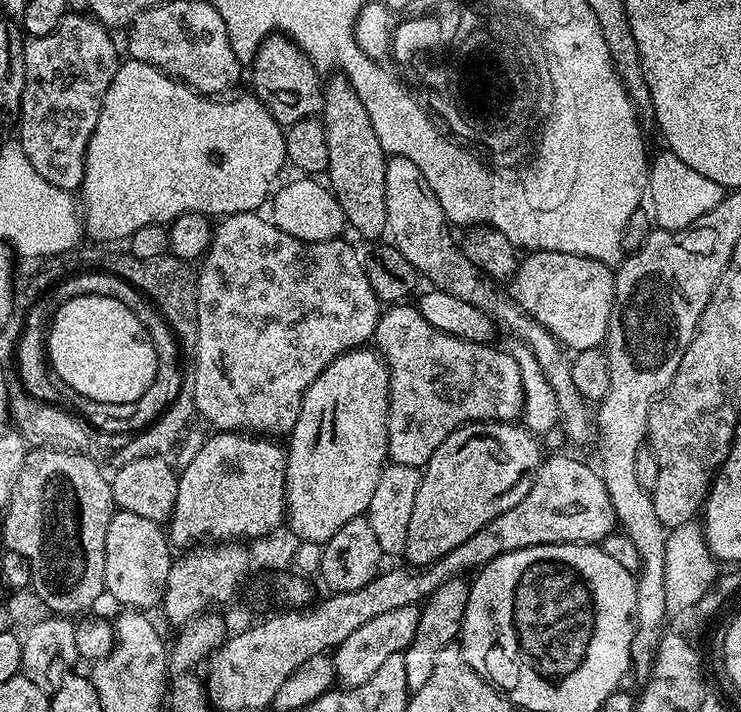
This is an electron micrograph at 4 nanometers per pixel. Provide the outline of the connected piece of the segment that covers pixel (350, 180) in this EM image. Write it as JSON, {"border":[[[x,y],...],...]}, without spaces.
{"border":[[[332,74],[337,76],[327,77],[324,84],[324,111],[322,113],[322,119],[324,121],[324,129],[326,130],[326,150],[328,151],[328,171],[326,173],[327,183],[330,185],[330,189],[333,195],[336,197],[338,203],[341,204],[341,208],[347,216],[347,223],[350,228],[357,232],[360,236],[365,236],[366,239],[376,242],[385,235],[384,227],[386,226],[386,166],[388,161],[386,159],[386,153],[384,147],[378,142],[378,134],[374,134],[374,122],[370,122],[370,114],[366,110],[366,106],[362,106],[362,98],[358,98],[358,94],[354,90],[354,86],[348,81],[348,77],[343,74]]]}

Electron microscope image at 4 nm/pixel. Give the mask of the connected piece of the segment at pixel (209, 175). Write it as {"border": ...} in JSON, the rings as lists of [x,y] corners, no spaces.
{"border":[[[131,58],[125,59],[125,61],[125,64],[124,61],[117,63],[114,82],[110,82],[110,90],[106,90],[106,98],[102,98],[102,110],[98,114],[98,126],[94,126],[94,134],[90,134],[90,142],[86,146],[86,154],[84,155],[84,181],[81,182],[78,189],[78,204],[82,209],[83,231],[87,233],[87,235],[89,232],[89,234],[96,240],[120,240],[120,242],[124,242],[127,241],[128,237],[134,234],[134,230],[140,229],[141,226],[150,226],[151,224],[162,224],[167,226],[172,223],[174,218],[178,218],[187,212],[200,212],[202,215],[209,218],[223,218],[226,216],[233,216],[239,212],[254,212],[263,209],[263,204],[265,207],[266,201],[273,195],[274,189],[277,187],[278,181],[276,182],[276,179],[279,178],[280,171],[282,171],[283,168],[286,168],[286,146],[284,145],[285,129],[272,117],[272,111],[270,111],[262,101],[257,100],[255,95],[233,95],[231,98],[213,98],[210,96],[204,96],[200,92],[195,92],[194,89],[189,88],[183,80],[175,80],[173,76],[167,76],[162,69],[155,68],[153,64],[147,64],[141,60],[133,60]]]}

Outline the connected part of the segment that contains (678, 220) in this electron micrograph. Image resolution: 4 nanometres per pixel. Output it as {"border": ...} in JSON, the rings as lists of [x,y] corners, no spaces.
{"border":[[[667,148],[663,149],[657,157],[656,155],[651,159],[649,165],[649,187],[648,198],[652,200],[652,208],[650,207],[653,221],[661,231],[677,232],[680,229],[686,229],[690,225],[695,224],[696,220],[702,214],[709,213],[724,197],[724,190],[718,186],[716,182],[705,178],[702,174],[698,174],[686,163],[682,162],[680,158]]]}

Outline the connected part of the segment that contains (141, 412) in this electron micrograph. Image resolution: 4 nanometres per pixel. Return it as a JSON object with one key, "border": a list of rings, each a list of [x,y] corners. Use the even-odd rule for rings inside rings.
{"border":[[[83,270],[76,271],[62,280],[58,280],[48,291],[42,293],[40,299],[29,309],[27,316],[24,317],[24,329],[21,331],[20,340],[16,344],[14,364],[20,367],[18,379],[24,385],[24,389],[29,396],[67,409],[88,421],[98,431],[135,434],[158,419],[178,398],[182,377],[180,354],[182,354],[182,348],[177,343],[177,338],[172,332],[171,326],[167,324],[162,313],[143,292],[114,273],[101,270]],[[79,296],[118,298],[118,302],[122,302],[122,306],[134,310],[138,322],[142,322],[142,326],[148,331],[148,337],[151,338],[156,351],[156,373],[154,374],[154,382],[150,382],[149,388],[142,393],[142,398],[125,404],[103,404],[78,394],[74,389],[67,388],[61,380],[56,379],[46,359],[46,329],[52,315],[56,313],[57,307],[70,298],[78,298]]]}

